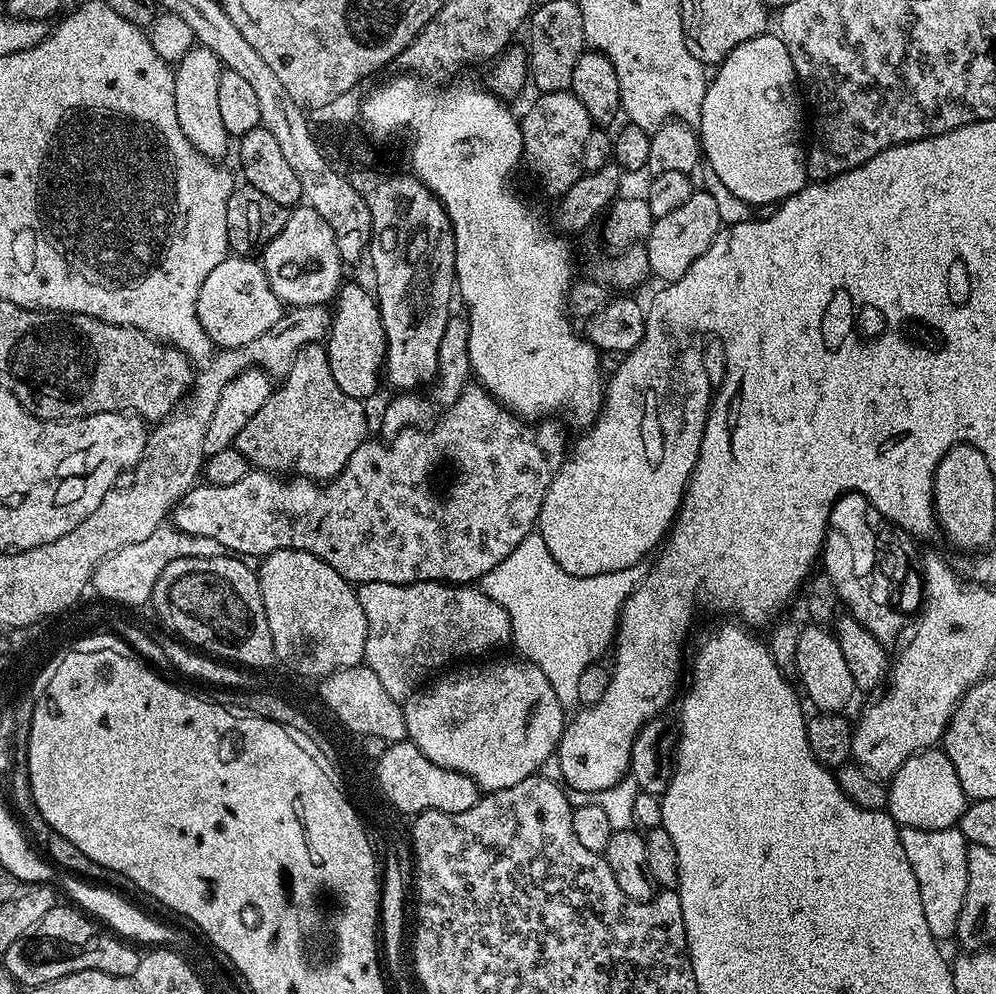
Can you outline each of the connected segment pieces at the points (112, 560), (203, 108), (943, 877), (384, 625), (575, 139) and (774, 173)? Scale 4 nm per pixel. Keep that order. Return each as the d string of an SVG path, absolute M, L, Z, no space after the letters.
M161 526L146 538L146 542L134 542L130 546L122 546L114 555L106 557L96 565L92 573L92 581L98 584L96 595L101 601L115 598L127 606L136 608L139 604L147 605L152 598L152 591L166 566L178 558L214 558L225 555L222 542L214 542L214 538L195 536L180 532L175 526Z
M194 46L175 65L174 71L174 110L182 132L209 160L223 161L230 137L226 126L222 126L222 113L218 110L218 78L222 71L220 60L208 48Z
M959 827L946 829L914 829L900 828L902 850L906 850L906 858L914 870L914 878L918 878L918 894L922 894L922 914L926 914L926 923L930 925L930 934L938 942L952 940L958 926L958 914L962 914L962 902L966 899L966 854L969 843L965 840Z
M420 580L417 584L366 582L356 588L356 597L368 623L364 651L366 666L374 670L374 674L378 674L378 682L382 682L386 694L401 702L417 691L433 675L431 672L435 668L443 669L448 666L443 664L448 664L451 660L464 662L469 658L487 657L484 656L487 652L502 647L504 643L507 645L512 638L512 619L502 610L502 606L498 606L498 602L494 602L476 586L453 586L435 580Z
M572 91L546 92L535 97L532 109L520 120L522 142L524 143L525 165L532 167L534 175L540 179L540 184L548 192L553 192L556 198L563 196L570 186L582 174L582 148L586 137L594 130L590 114L586 114L586 106L578 102Z
M765 34L742 42L742 46L720 61L715 72L716 77L713 75L708 81L698 125L700 147L703 159L709 164L707 167L722 178L730 194L738 194L738 198L753 206L779 202L802 190L809 183L806 108L798 91L794 62L790 62L790 54L779 35Z

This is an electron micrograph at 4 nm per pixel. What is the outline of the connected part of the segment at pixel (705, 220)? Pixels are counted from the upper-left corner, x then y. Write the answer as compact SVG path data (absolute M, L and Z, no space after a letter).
M696 190L678 210L670 210L670 214L657 216L652 221L652 229L646 237L646 249L648 252L649 268L648 271L653 277L655 275L660 282L671 282L682 278L690 266L714 242L716 236L721 235L722 225L718 214L718 202L706 190Z

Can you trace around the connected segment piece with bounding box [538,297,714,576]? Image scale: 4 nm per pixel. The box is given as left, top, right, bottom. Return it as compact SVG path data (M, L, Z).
M652 297L649 299L642 342L621 359L624 361L617 366L616 373L607 377L600 413L581 435L585 436L577 442L576 449L567 453L564 465L554 482L550 482L550 490L546 490L546 498L542 498L538 531L542 542L546 542L546 550L550 550L554 562L566 574L593 576L632 568L667 537L700 453L714 395L702 364L709 334L700 320L680 320L676 304L660 308Z

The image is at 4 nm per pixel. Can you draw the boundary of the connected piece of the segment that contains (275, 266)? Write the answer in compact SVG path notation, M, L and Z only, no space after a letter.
M296 206L289 211L286 226L264 247L262 263L274 294L285 306L327 305L342 287L342 261L334 230L330 230L318 210L307 206Z

